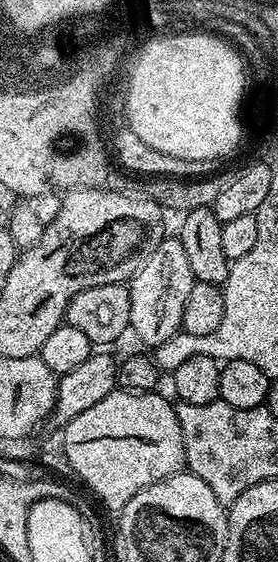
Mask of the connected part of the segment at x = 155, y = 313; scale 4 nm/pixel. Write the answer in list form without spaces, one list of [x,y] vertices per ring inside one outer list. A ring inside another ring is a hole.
[[[175,236],[166,237],[130,281],[131,318],[129,322],[132,333],[136,333],[150,348],[156,348],[178,335],[182,329],[183,309],[187,304],[188,295],[191,294],[191,287],[195,283],[191,264],[181,240]]]

